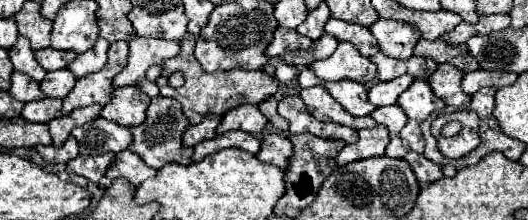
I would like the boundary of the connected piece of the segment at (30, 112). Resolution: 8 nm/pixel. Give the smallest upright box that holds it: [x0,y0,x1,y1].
[22,97,62,123]

